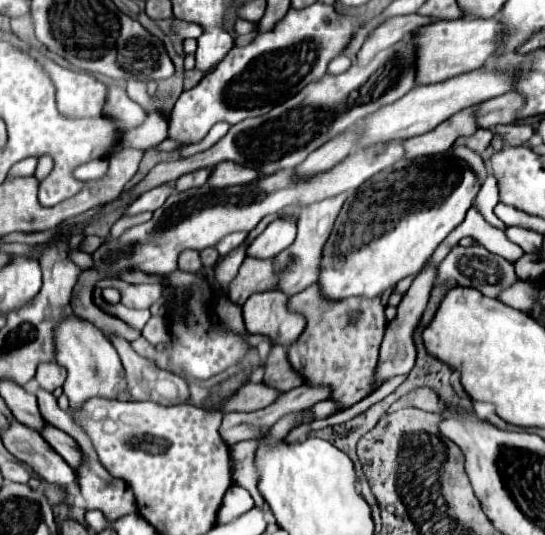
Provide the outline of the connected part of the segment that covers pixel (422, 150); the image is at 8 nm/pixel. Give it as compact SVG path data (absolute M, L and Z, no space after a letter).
M474 106L464 108L458 114L454 114L452 118L444 120L434 130L430 130L422 136L414 136L414 138L406 140L404 142L406 158L432 156L432 154L448 152L452 148L452 144L456 142L456 138L474 134L476 130L478 130L478 126L476 126L476 108Z

